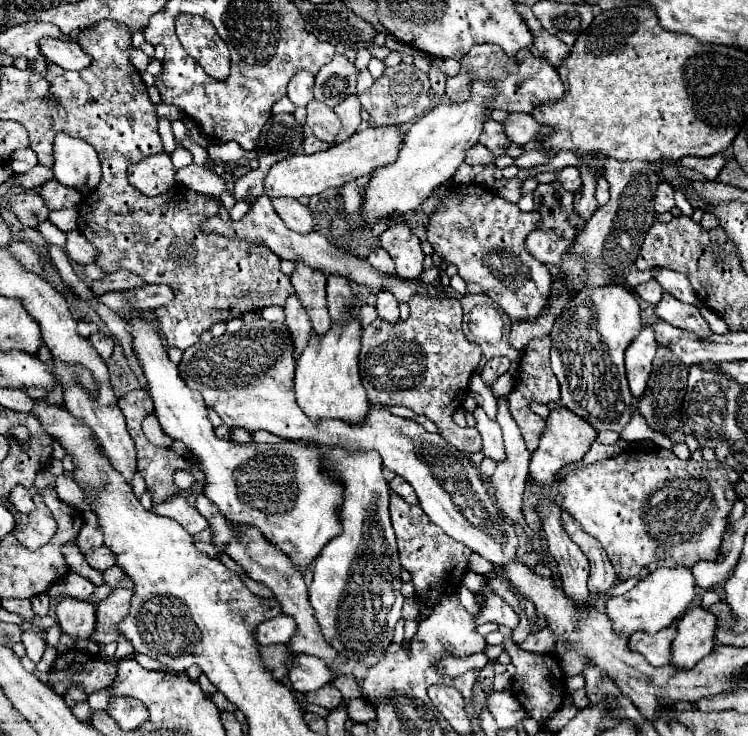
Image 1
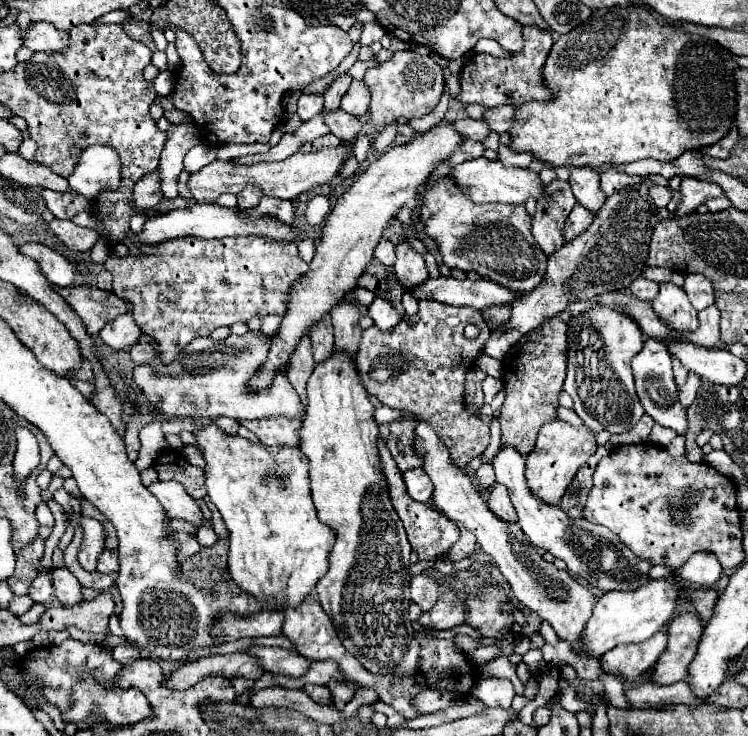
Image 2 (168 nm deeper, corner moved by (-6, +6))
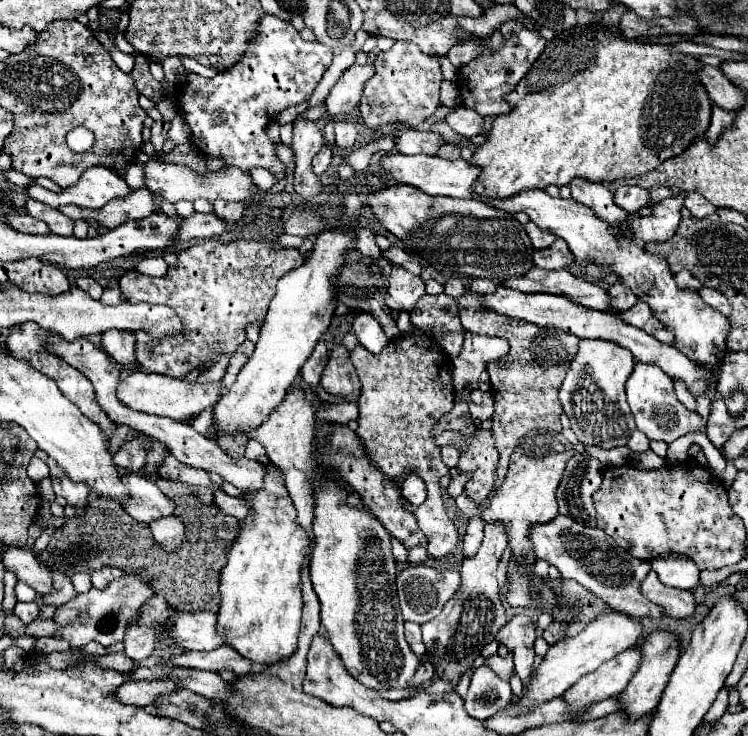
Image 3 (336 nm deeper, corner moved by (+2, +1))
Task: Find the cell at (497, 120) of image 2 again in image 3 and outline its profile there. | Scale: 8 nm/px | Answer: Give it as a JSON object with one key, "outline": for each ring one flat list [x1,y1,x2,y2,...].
{"outline":[[456,108,446,116,446,122,452,126,452,130,456,130,458,134,464,134,468,138,478,136,478,134,486,134,484,128,484,116,480,116,478,112,470,110,470,108]]}

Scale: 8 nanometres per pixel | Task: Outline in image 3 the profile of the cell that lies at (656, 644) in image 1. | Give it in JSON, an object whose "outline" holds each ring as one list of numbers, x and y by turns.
{"outline":[[636,646,634,650,624,650,622,654,610,658,610,662,598,666,598,670,582,676,564,696,570,702,572,712,582,712,588,704,602,698,606,700,610,696,618,696,636,674,640,662,642,654]]}

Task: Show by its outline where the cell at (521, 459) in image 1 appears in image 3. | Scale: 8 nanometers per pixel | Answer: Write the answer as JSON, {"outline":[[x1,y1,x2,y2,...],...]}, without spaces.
{"outline":[[492,522,484,526,484,540,476,556,462,562,462,586,460,590,444,604,440,616,422,624,422,636,426,650,434,650,438,662,434,664,440,670,440,678,450,680,452,684,458,682,460,674,472,664,472,660,480,654,480,650,494,640,496,632,506,624,506,612,498,598,498,584,496,584,496,568,498,558,502,556,508,544,506,528,502,524]]}

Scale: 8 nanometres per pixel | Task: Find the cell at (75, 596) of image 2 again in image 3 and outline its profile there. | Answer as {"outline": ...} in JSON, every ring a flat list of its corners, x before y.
{"outline":[[4,546,2,562,6,568,14,570,20,582,26,582,32,586,38,594,50,594,52,590,52,572,38,562,38,558,28,552,26,548,14,548,14,546]]}

